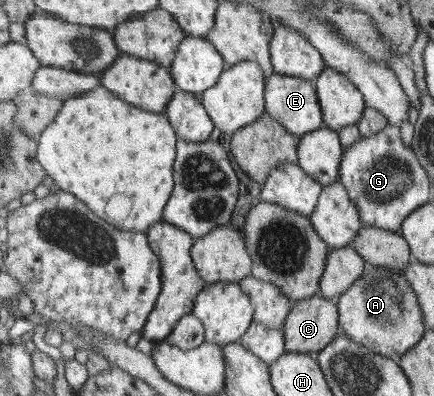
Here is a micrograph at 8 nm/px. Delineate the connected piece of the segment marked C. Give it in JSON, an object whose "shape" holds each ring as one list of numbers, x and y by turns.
{"shape":[[321,294,292,304,289,317,285,322,285,348,290,353,318,354,324,350,339,334,338,306,336,300,326,299]]}

